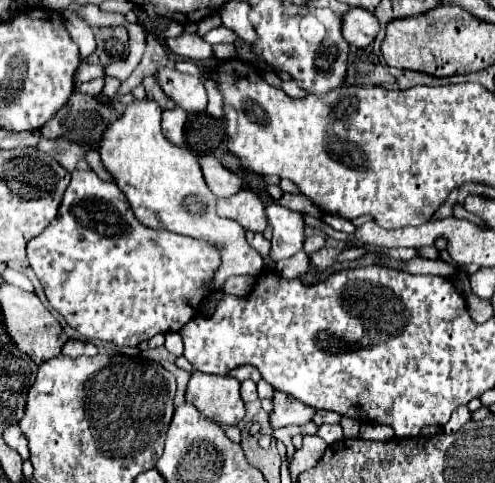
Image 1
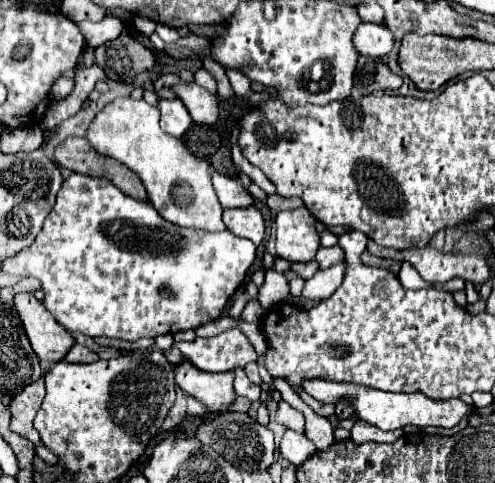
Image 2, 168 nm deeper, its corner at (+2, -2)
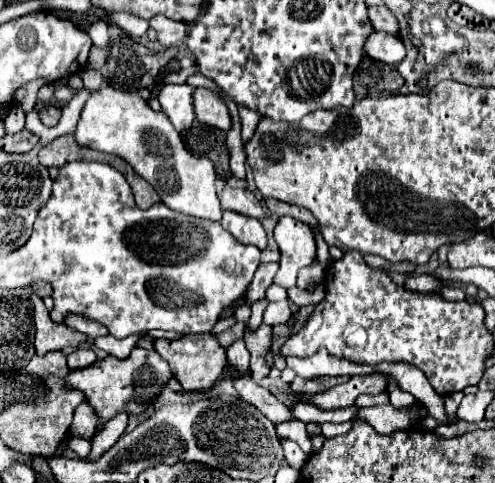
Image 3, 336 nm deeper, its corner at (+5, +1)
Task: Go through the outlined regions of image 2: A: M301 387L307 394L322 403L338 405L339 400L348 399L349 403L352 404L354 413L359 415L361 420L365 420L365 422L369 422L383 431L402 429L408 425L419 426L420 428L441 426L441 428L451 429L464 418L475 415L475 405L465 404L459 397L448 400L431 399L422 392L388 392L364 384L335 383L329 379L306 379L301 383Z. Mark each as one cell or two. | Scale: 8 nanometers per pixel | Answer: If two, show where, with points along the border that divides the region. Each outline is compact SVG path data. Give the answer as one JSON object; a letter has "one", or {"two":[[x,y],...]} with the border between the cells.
{"A":"one"}

